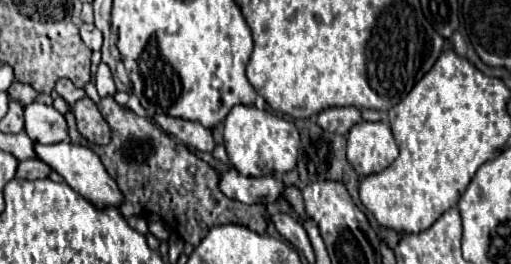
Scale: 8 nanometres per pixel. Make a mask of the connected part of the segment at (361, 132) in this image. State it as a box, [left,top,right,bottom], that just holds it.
[347,123,399,177]

